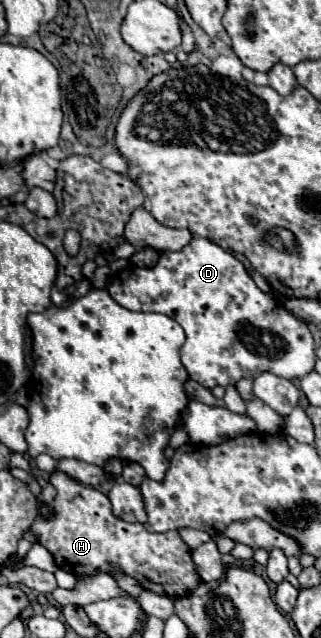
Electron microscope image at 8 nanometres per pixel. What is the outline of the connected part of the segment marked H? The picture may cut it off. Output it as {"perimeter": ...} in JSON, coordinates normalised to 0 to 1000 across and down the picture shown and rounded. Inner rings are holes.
{"perimeter":[[[187,738],[162,741],[156,757],[181,770],[174,782],[156,788],[174,807],[137,820],[100,820],[93,832],[112,839],[112,848],[162,867],[162,873],[193,873],[212,882],[199,886],[206,892],[249,904],[380,895],[424,908],[442,923],[517,936],[573,936],[617,923],[629,911],[611,898],[598,864],[555,832],[467,835],[442,820],[386,820],[380,813],[361,813],[324,773],[237,757],[231,751],[212,751],[212,745],[187,745]]]}

